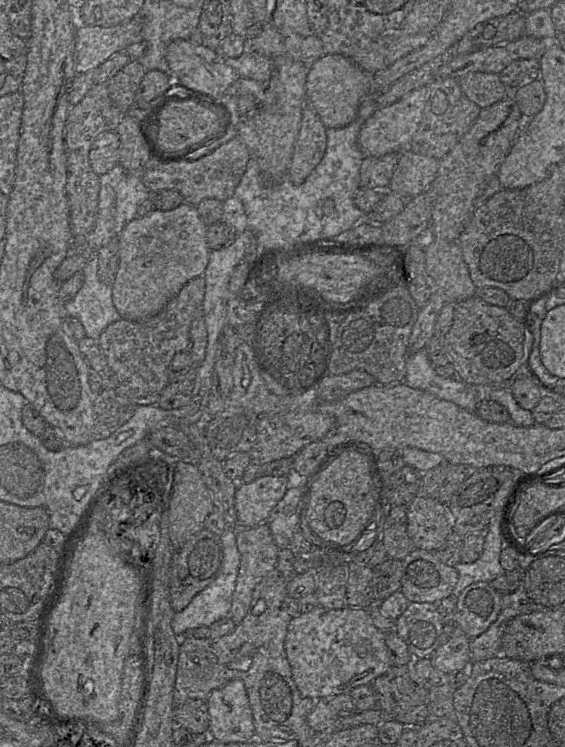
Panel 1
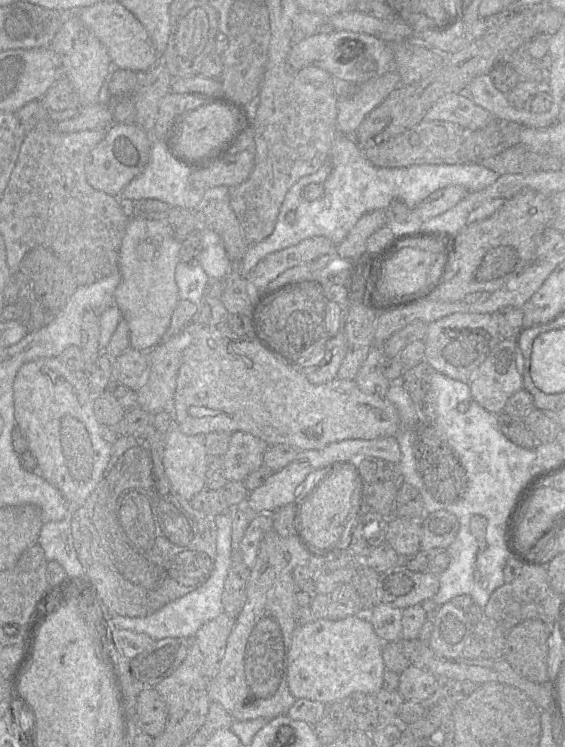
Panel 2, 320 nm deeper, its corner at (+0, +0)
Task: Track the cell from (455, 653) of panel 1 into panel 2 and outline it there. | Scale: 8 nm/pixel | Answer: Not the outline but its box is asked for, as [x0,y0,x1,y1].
[398,665,437,701]

